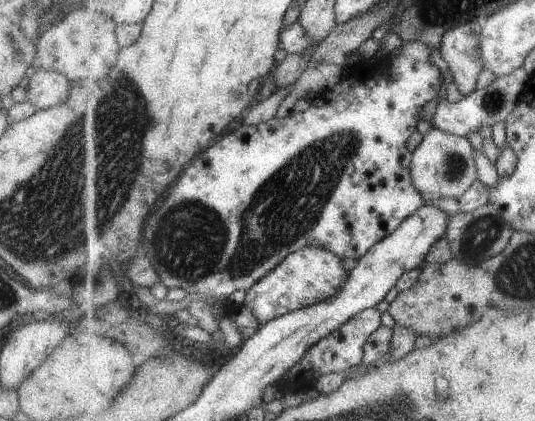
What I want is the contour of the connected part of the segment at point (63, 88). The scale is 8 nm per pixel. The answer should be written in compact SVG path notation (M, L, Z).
M52 69L37 70L24 83L28 89L27 98L36 110L60 106L69 97L71 81Z

